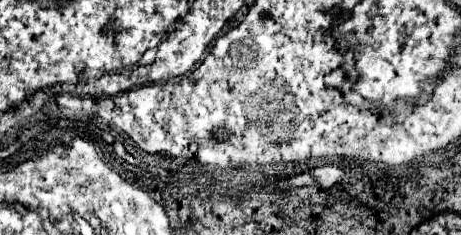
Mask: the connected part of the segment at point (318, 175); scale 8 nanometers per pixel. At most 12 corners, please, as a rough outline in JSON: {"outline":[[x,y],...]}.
{"outline":[[333,165],[311,169],[311,177],[329,189],[343,179],[343,171]]}

